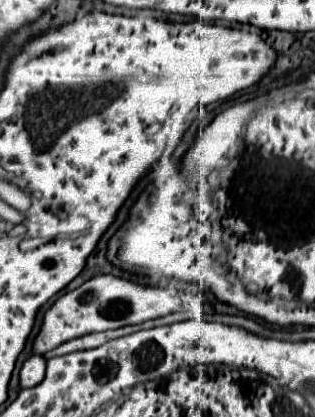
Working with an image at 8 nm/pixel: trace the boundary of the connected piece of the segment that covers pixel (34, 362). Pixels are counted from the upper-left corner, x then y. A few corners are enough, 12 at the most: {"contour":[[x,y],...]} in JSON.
{"contour":[[32,356],[20,370],[20,386],[44,380],[46,358]]}

